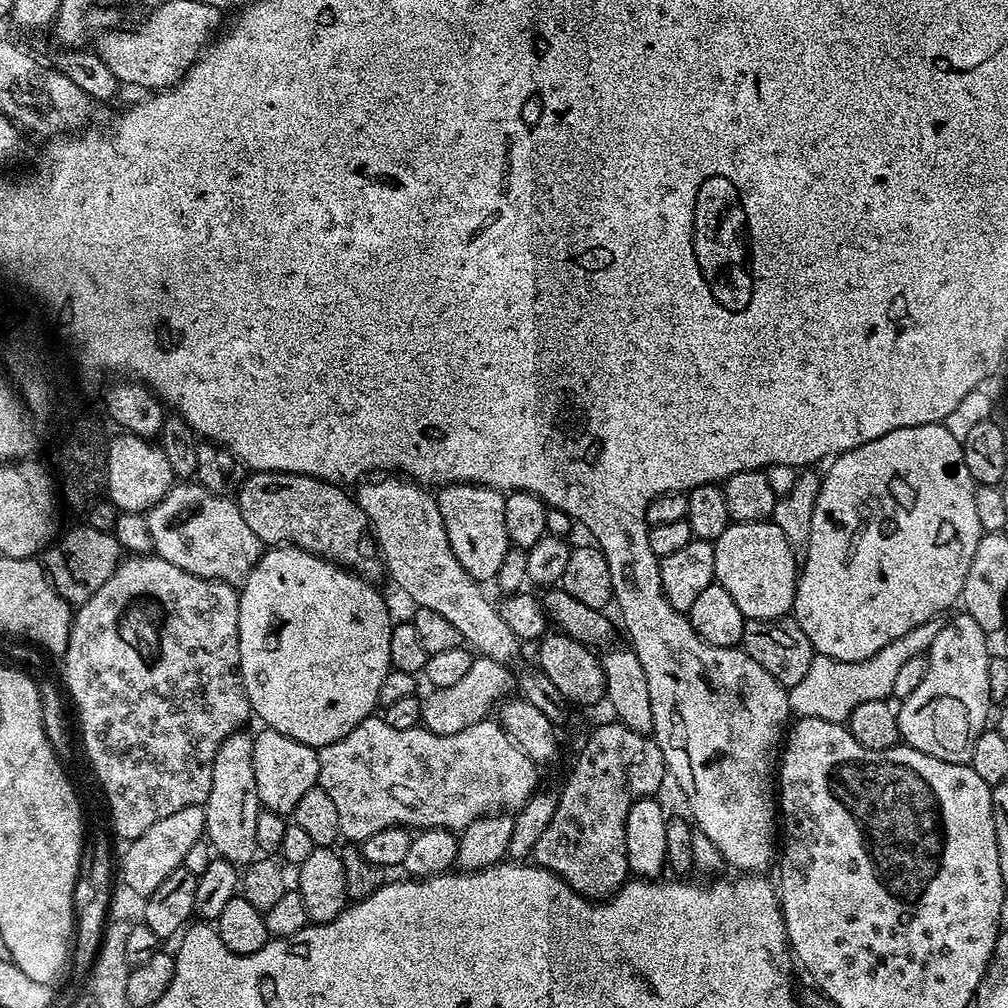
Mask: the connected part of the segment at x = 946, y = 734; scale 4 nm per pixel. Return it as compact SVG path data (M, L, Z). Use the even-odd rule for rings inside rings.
M959 614L944 623L934 638L928 656L926 678L918 690L899 705L896 717L900 739L907 747L930 754L942 762L967 764L974 754L978 734L986 730L988 706L993 703L990 690L988 661L989 637L966 614Z

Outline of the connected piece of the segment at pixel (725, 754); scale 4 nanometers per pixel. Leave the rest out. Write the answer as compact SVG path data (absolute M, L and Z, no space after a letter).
M648 536L644 542L626 542L603 553L610 566L612 599L615 607L620 607L628 631L627 643L638 662L642 662L642 670L646 670L646 686L650 686L650 706L654 710L652 732L664 755L667 775L671 779L673 776L684 791L699 835L724 855L725 862L733 864L740 874L763 873L771 860L773 863L772 847L778 844L777 829L772 829L778 824L778 792L774 787L774 756L768 751L776 743L777 747L785 735L790 717L788 693L744 653L743 647L719 648L706 643L692 629L687 615L673 610L662 590L660 557L650 550Z

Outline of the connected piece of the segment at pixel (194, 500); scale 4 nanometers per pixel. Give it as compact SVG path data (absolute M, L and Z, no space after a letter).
M180 482L172 487L146 516L157 555L198 578L243 585L260 561L262 545L254 530L246 526L239 503L228 498L209 492L198 482Z

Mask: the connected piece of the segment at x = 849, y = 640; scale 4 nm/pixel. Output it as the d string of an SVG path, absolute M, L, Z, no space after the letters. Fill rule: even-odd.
M943 423L890 430L890 434L874 438L874 442L866 442L835 457L828 466L828 473L826 471L823 473L818 498L814 502L814 518L810 522L810 542L798 572L794 619L797 626L806 634L806 638L810 638L813 653L829 656L838 662L862 662L878 654L880 646L890 646L890 642L894 642L894 638L902 638L904 632L922 626L922 622L926 622L930 617L939 617L944 604L957 603L960 600L960 591L966 582L966 570L970 570L970 561L974 558L974 550L978 550L978 542L982 535L974 507L977 485L973 483L970 470L966 470L962 441L954 438L954 434L950 434L950 430L946 430Z

